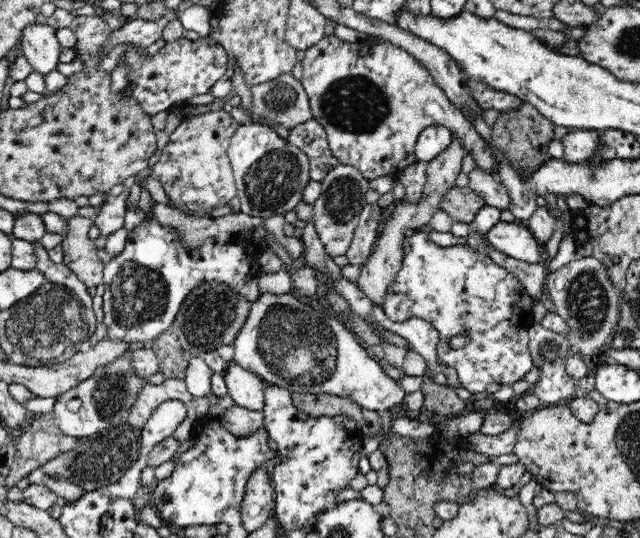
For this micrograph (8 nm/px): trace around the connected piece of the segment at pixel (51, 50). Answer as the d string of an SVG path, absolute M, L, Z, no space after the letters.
M29 23L21 33L21 51L35 71L45 75L55 70L61 47L55 29L46 23Z

